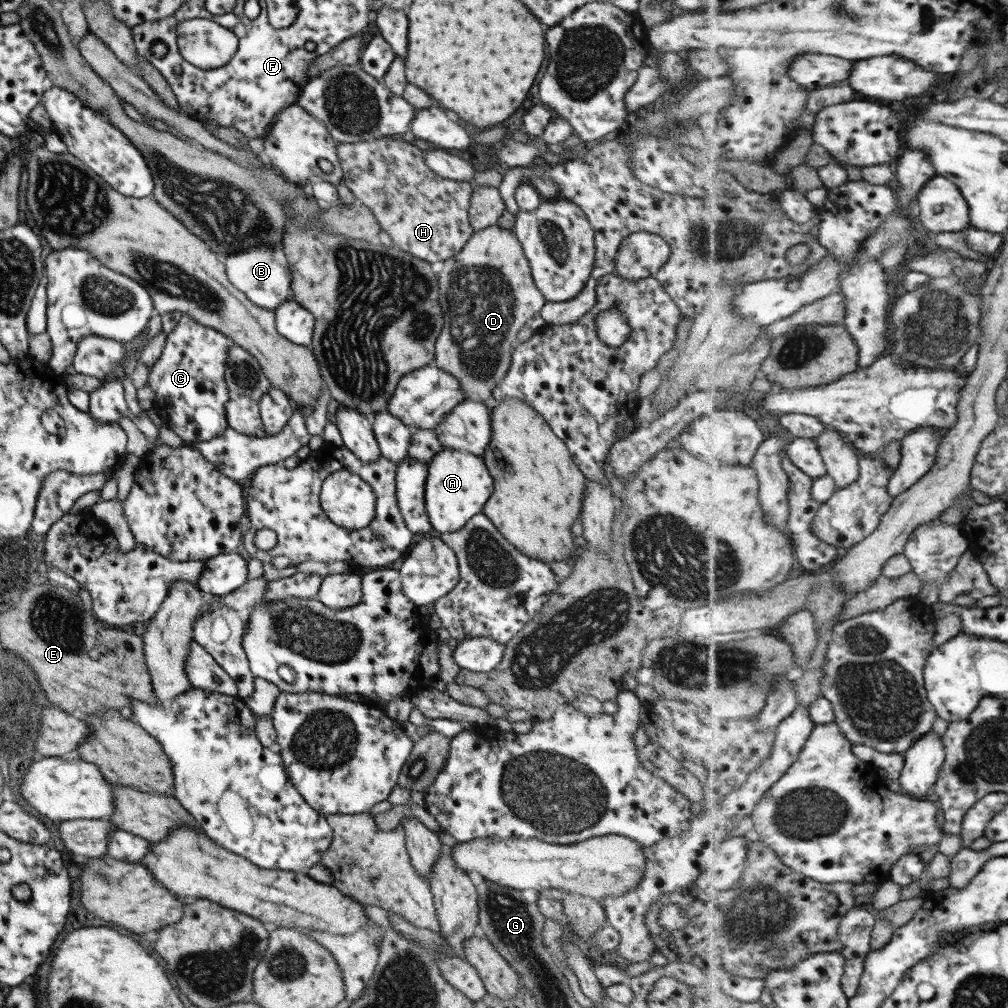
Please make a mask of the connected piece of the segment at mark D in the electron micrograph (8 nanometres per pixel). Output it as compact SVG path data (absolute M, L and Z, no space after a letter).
M496 224L474 231L461 251L435 272L443 328L434 346L433 366L455 377L464 399L490 402L492 388L509 371L517 332L544 306L514 233Z

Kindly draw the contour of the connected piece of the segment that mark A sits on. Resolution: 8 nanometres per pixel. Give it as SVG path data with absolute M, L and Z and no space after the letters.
M443 448L427 463L424 482L424 508L434 533L455 532L473 515L482 513L492 493L492 478L482 457L470 452Z

